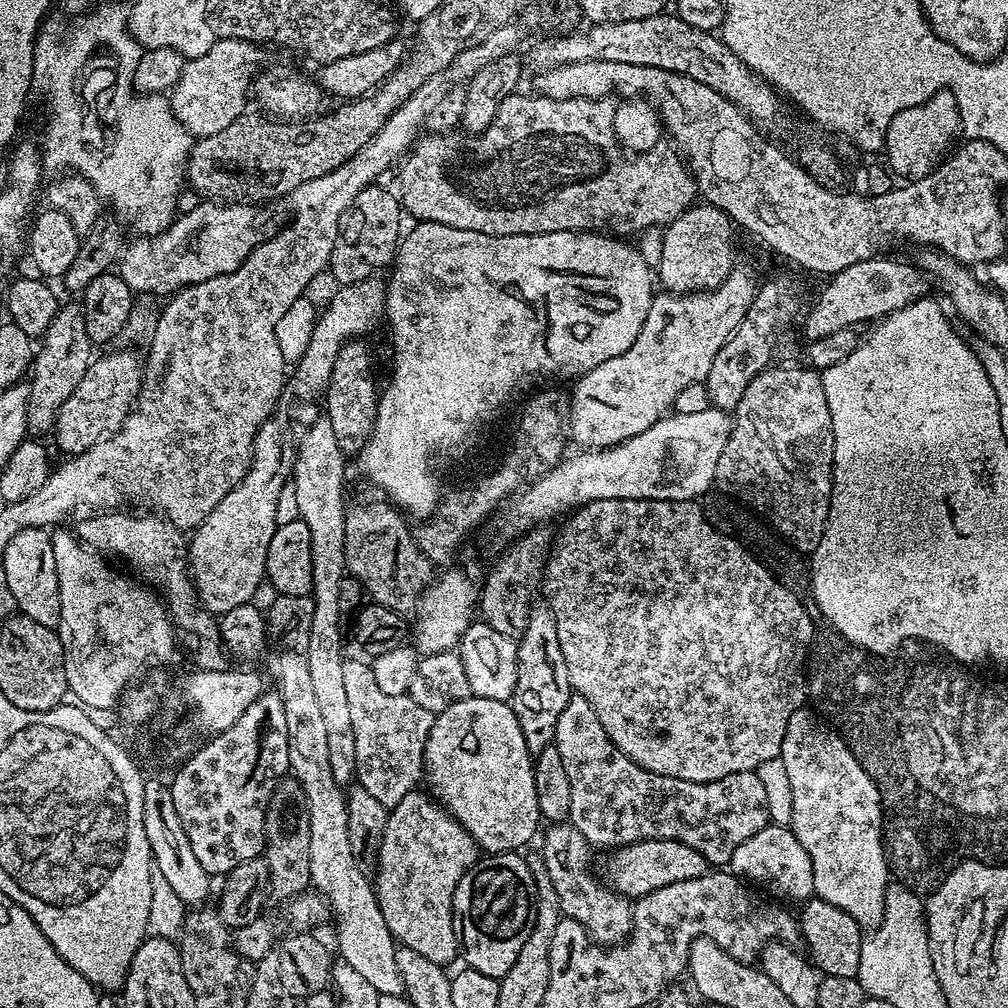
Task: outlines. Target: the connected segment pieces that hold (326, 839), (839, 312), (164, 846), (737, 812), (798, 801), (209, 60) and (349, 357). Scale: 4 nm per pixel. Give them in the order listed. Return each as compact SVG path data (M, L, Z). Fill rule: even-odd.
M284 650L279 653L281 656L272 664L272 676L276 679L278 694L282 698L282 710L286 710L286 734L288 735L288 767L291 775L302 785L304 789L304 805L308 808L308 817L310 818L310 878L312 879L311 887L319 892L325 900L331 915L336 920L336 944L340 947L339 959L343 963L354 966L354 970L358 974L362 974L362 978L366 978L366 982L370 982L370 986L374 986L374 990L378 990L382 996L402 996L404 995L404 983L402 982L402 974L398 974L398 962L396 961L397 942L390 934L390 930L386 926L386 918L382 918L382 910L378 906L378 898L373 881L370 879L369 873L358 870L358 862L354 862L354 853L350 850L350 834L346 830L346 796L342 791L341 785L337 784L334 773L330 770L330 753L328 753L326 729L322 719L321 710L318 707L317 698L314 695L314 686L310 679L310 666L308 665L307 655L301 654L296 650Z
M883 255L875 256L862 262L854 262L854 266L846 266L846 270L836 272L827 281L828 284L820 292L816 305L803 317L804 334L807 341L821 340L843 328L855 329L858 324L867 320L879 322L884 317L896 312L899 308L910 306L916 300L925 299L929 295L929 277L925 276L915 263L899 264L896 260L884 260Z
M146 786L143 790L143 826L146 829L146 838L151 846L153 863L156 871L162 874L171 889L175 891L185 907L196 908L203 905L210 894L212 878L199 865L190 840L186 837L185 828L174 807L174 798L171 787L152 788Z
M572 694L569 704L559 715L554 747L562 757L566 775L570 777L568 820L593 849L615 850L643 840L677 840L686 842L686 846L694 846L698 854L708 859L709 865L727 866L734 850L738 850L746 838L754 838L754 834L770 822L766 810L766 790L755 771L730 774L714 782L686 782L682 778L654 774L626 758L626 754L610 742L602 722L598 722L598 714L594 714L594 706L581 696Z
M808 706L790 714L786 738L778 758L786 766L786 778L790 778L790 794L794 798L790 827L798 842L802 842L802 850L810 854L816 896L830 902L830 906L846 910L846 914L850 914L861 929L879 928L884 918L890 869L884 839L884 805L880 803L880 792L875 782L866 774L866 770L862 770L856 755L849 750L840 733Z
M217 38L210 50L201 57L194 57L185 63L182 74L178 78L175 88L170 92L172 113L180 119L180 125L192 133L193 137L199 138L218 134L218 130L226 130L230 122L245 115L250 100L250 89L254 84L254 77L261 71L260 63L264 60L265 49L259 44L252 44L249 40L225 40Z
M357 338L344 343L342 350L338 350L334 370L330 370L330 382L326 389L326 401L328 400L326 418L330 422L330 426L334 426L334 438L338 438L338 446L346 454L358 454L364 449L376 421L378 387L376 388L376 380L372 377L372 352L368 349L368 342L367 339Z

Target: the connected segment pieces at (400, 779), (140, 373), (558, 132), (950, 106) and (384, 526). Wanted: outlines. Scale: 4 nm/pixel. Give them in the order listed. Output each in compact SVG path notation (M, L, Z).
M345 659L342 679L346 685L346 702L350 706L350 723L354 726L356 780L382 806L392 809L406 794L421 783L424 776L426 742L434 713L418 706L408 695L386 694L378 687L371 667L360 660Z
M108 352L105 356L100 356L89 363L86 374L82 382L74 389L74 394L62 402L62 410L58 410L58 418L54 429L56 444L62 451L68 452L69 457L82 454L94 446L102 438L106 438L110 433L116 432L126 422L126 418L132 413L132 405L135 404L140 393L140 383L144 380L144 370L141 357L136 357L132 352Z
M513 94L505 98L502 106L498 106L498 114L494 114L494 122L485 132L464 135L453 130L443 134L424 134L417 139L411 152L403 161L404 169L400 172L400 192L398 191L403 211L407 215L409 212L414 218L413 221L438 222L446 226L454 226L458 230L474 230L491 236L537 236L543 232L599 232L611 234L617 238L632 238L647 228L660 228L671 224L682 213L693 207L698 196L696 179L688 171L688 165L679 151L671 143L659 142L650 150L629 155L621 147L615 134L614 120L617 105L611 104L613 102L611 99L588 100L583 96L569 100L555 100L539 94L520 95Z
M947 90L934 94L926 102L902 110L902 114L890 122L882 149L883 155L888 155L887 167L905 181L922 178L949 155L950 149L957 143L956 135L959 137L961 132L960 111L954 94Z
M379 499L373 504L356 504L353 508L351 505L344 513L346 566L375 603L401 614L412 614L433 579L434 565L416 545L410 528L408 532L409 521L387 499Z

